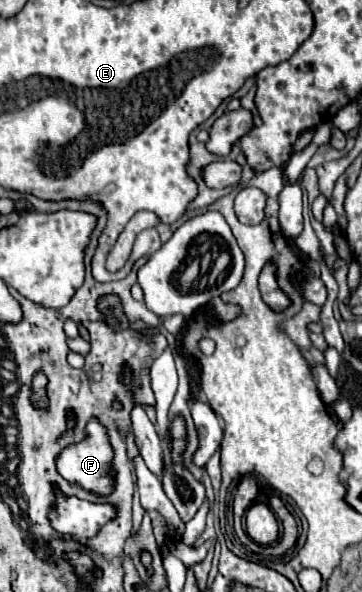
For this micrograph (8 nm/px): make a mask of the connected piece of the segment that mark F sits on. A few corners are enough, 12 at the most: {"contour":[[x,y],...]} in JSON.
{"contour":[[95,416],[79,444],[55,458],[69,484],[105,498],[115,490],[115,450]]}

